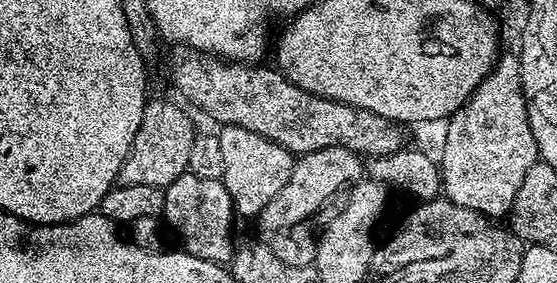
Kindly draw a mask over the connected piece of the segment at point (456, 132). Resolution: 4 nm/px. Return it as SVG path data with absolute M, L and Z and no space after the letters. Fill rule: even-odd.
M498 55L485 81L473 91L468 102L454 116L449 117L444 128L445 145L441 148L441 156L439 155L444 199L455 202L455 206L475 210L490 218L508 217L515 202L515 194L519 194L519 185L527 175L527 170L531 170L531 166L539 160L535 134L531 134L525 96L521 93L520 55Z

